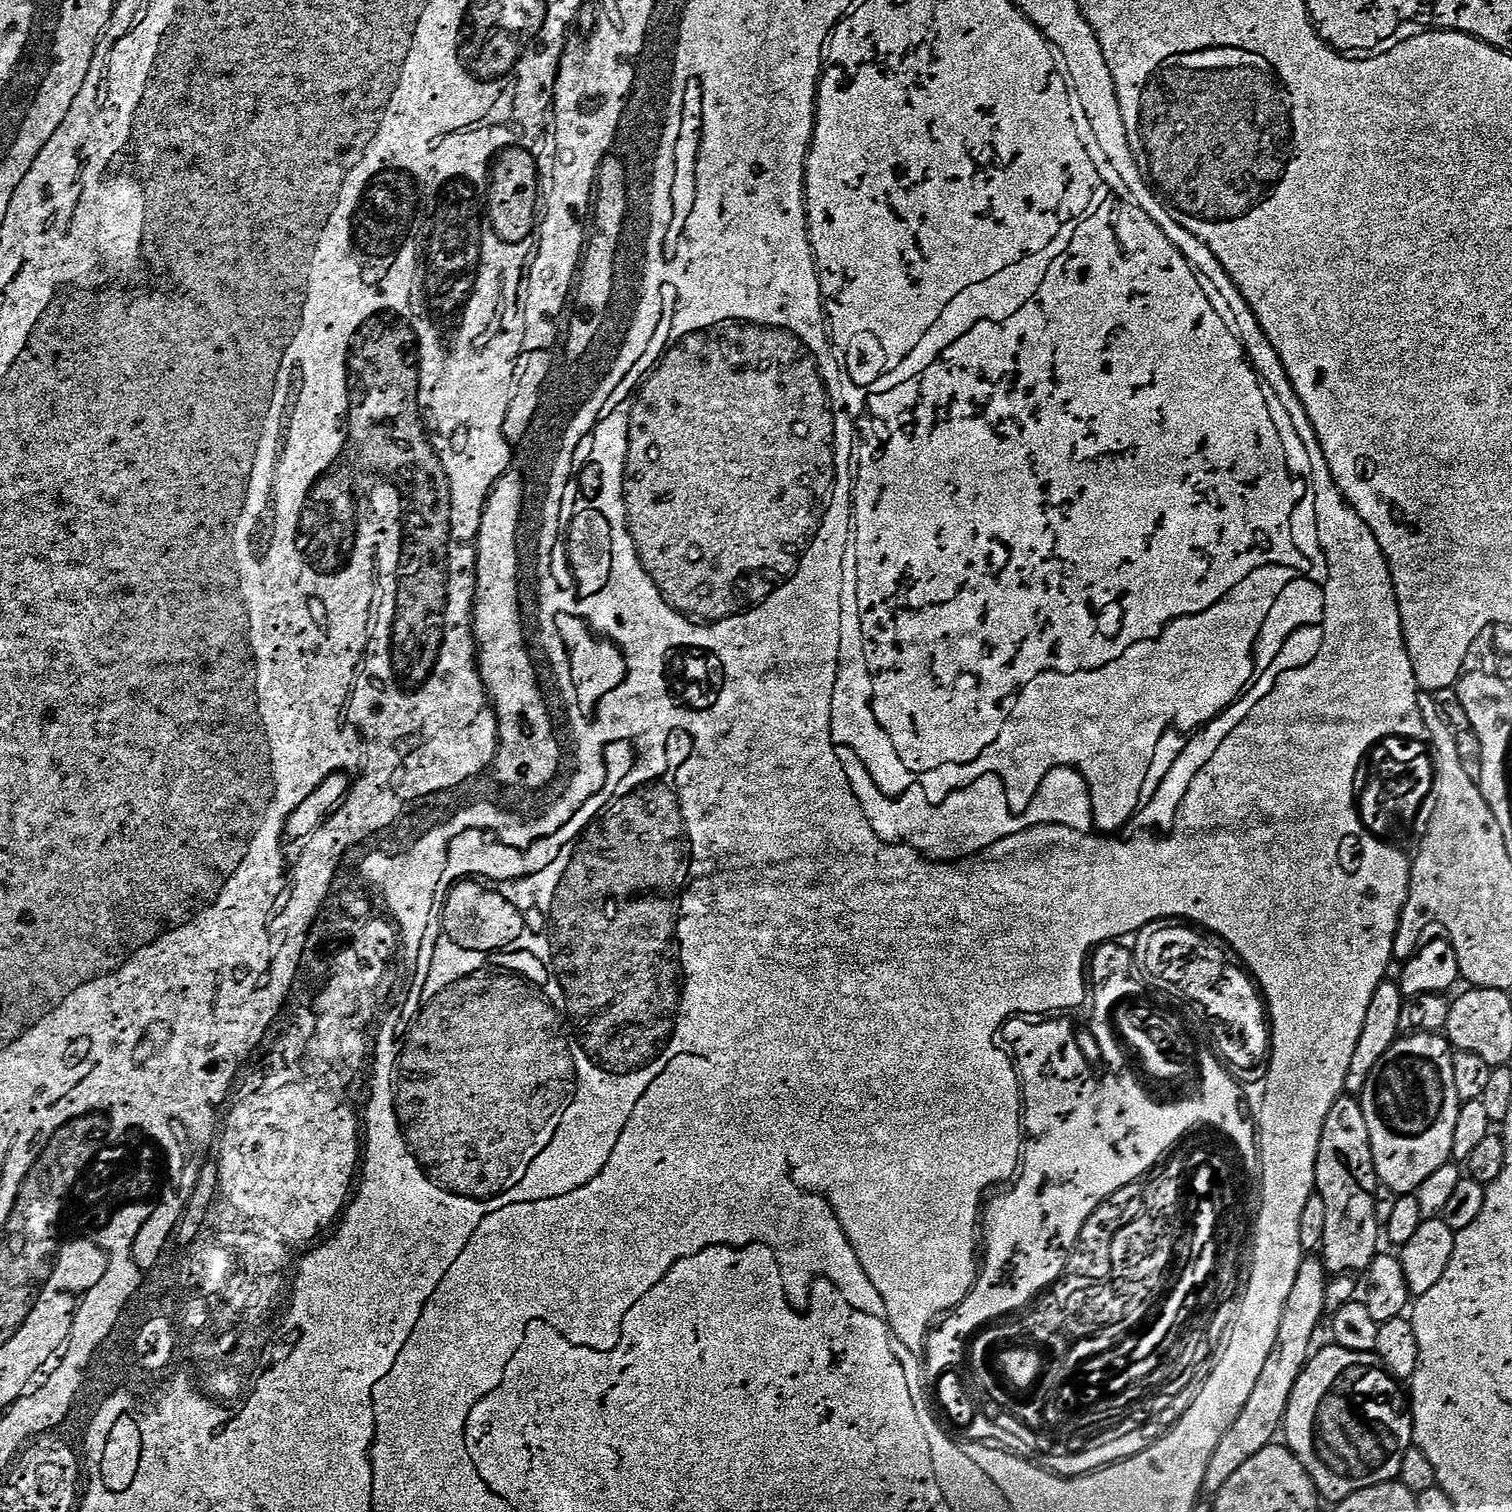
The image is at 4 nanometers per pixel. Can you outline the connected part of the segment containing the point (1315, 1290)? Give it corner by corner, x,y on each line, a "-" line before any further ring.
1301,1259
1300,1269
1294,1278
1294,1286
1290,1286
1290,1298
1286,1298
1274,1350
1270,1350
1270,1358
1266,1358
1266,1366
1262,1366
1262,1374
1254,1385
1254,1392
1242,1406
1237,1420
1226,1430
1222,1442
1218,1442
1213,1454
1216,1460
1210,1458
1202,1489
1205,1497
1215,1497
1216,1493
1222,1490
1222,1486
1226,1486
1226,1482
1230,1482
1234,1474
1238,1474
1238,1469
1246,1466
1246,1462
1250,1462
1254,1454
1269,1447
1275,1441
1272,1439
1283,1429
1284,1415
1288,1409
1292,1391
1302,1370
1308,1365
1313,1355
1312,1339
1320,1328
1320,1319
1325,1319
1326,1316
1324,1307
1329,1279
1323,1259

